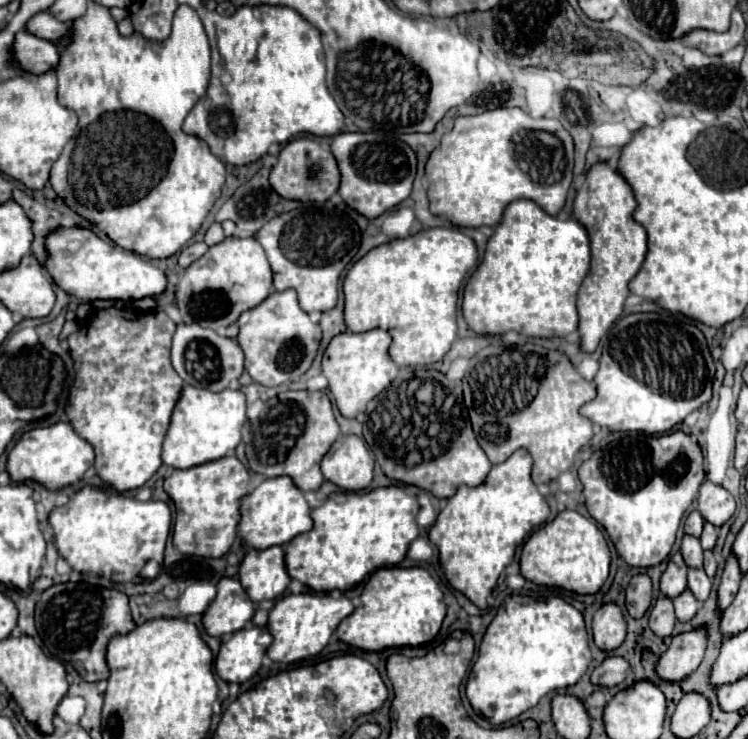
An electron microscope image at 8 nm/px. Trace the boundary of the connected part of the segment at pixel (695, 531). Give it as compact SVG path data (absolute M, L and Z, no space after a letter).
M692 511L692 513L686 517L686 521L684 521L684 531L686 531L688 535L700 537L700 533L702 533L702 525L704 525L702 515L700 515L698 511Z

